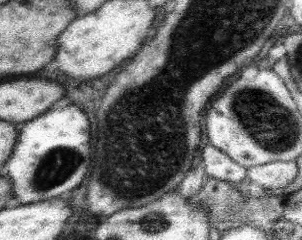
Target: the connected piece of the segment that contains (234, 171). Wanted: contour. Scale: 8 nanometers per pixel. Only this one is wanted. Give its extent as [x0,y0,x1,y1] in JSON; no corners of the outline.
[200,143,247,183]

